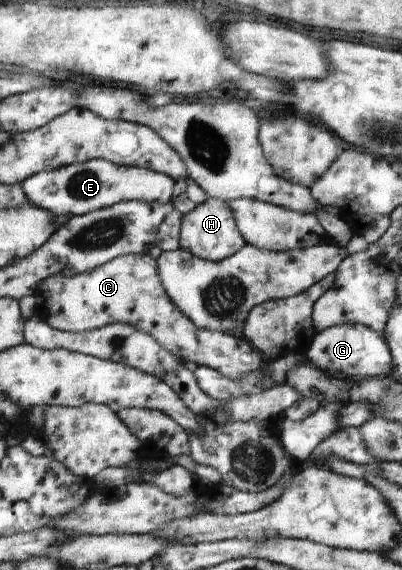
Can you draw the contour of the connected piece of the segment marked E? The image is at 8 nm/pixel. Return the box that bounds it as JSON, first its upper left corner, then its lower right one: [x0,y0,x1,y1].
[21,159,175,216]

